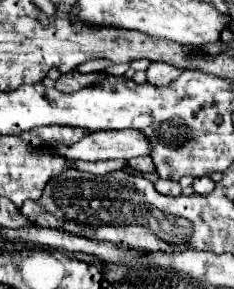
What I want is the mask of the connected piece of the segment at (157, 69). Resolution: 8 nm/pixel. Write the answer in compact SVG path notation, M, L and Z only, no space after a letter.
M150 63L150 67L146 69L148 83L152 83L156 87L164 87L164 85L172 83L178 75L180 75L180 69L172 67L172 65L164 65L164 63Z

